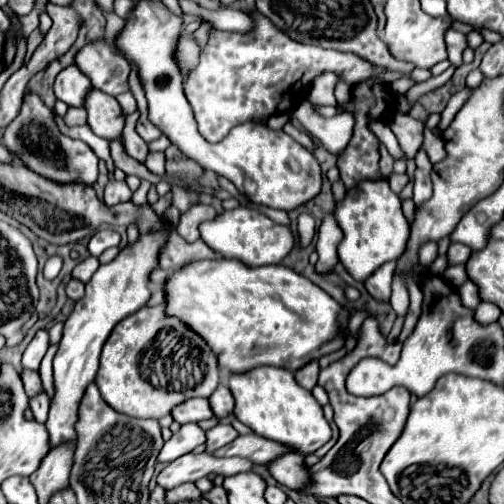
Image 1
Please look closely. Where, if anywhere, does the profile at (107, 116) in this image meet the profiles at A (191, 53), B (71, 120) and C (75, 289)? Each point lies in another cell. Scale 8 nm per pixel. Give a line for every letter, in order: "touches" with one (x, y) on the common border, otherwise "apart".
A: apart
B: touches (87, 115)
C: apart

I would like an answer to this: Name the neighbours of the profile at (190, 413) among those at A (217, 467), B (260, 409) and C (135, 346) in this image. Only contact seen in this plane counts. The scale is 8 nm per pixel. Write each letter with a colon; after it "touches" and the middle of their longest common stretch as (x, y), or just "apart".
A: apart
B: apart
C: touches (187, 400)

